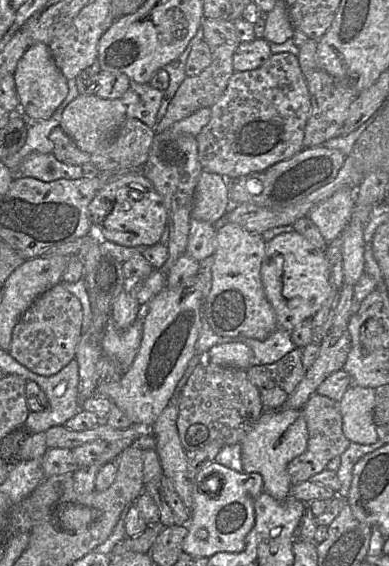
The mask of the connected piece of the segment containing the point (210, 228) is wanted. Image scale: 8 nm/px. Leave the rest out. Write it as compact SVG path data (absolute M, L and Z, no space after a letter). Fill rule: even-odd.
M191 218L186 254L201 262L213 256L216 249L216 229L214 225Z

